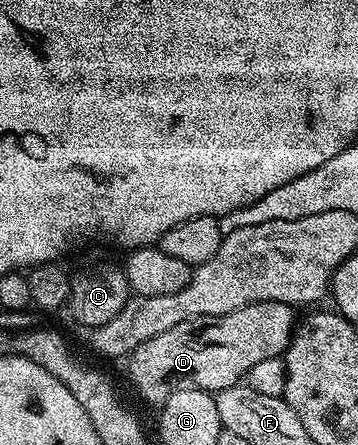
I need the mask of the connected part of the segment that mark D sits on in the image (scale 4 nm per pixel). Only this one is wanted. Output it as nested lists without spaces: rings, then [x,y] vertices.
[[[253,303],[244,309],[236,309],[232,313],[224,313],[216,317],[196,317],[188,321],[180,321],[180,325],[172,325],[160,337],[152,337],[152,341],[144,341],[129,356],[130,379],[138,390],[138,395],[146,403],[161,405],[172,393],[184,389],[196,389],[217,393],[241,384],[249,376],[251,369],[260,365],[260,361],[277,359],[285,352],[294,335],[296,318],[295,308],[288,303]]]

